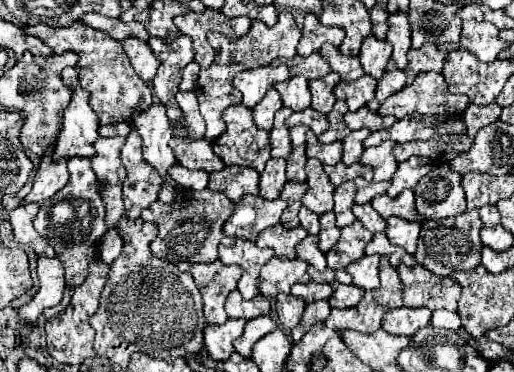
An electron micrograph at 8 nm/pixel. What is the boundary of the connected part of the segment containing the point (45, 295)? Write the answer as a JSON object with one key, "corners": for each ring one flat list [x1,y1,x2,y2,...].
{"corners":[[38,257,38,281,40,281,40,289,34,295,34,299,20,307,20,317,28,323,36,323,38,315,60,303,62,293,66,289,66,281,64,281,64,269,60,265,58,257]]}

